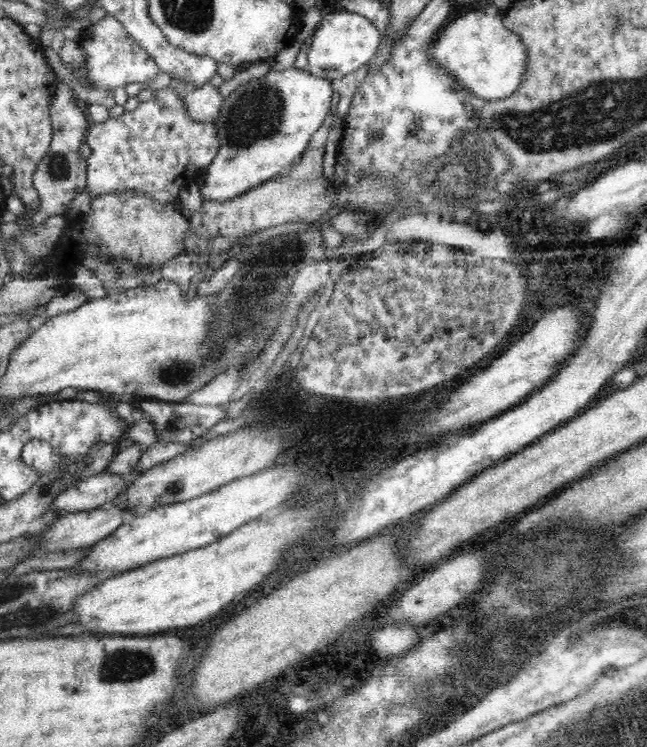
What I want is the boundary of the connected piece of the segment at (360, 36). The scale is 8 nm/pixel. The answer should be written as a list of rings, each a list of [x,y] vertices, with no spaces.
[[[335,11],[322,17],[321,24],[312,35],[312,42],[307,52],[307,71],[314,76],[327,78],[331,82],[337,83],[339,78],[362,68],[376,54],[378,45],[381,43],[381,32],[377,26],[368,18],[348,11]]]

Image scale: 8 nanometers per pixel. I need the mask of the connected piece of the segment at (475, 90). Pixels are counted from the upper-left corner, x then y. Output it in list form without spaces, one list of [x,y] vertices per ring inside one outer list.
[[[472,10],[448,22],[439,32],[439,36],[431,44],[429,57],[438,63],[448,74],[464,85],[466,90],[476,97],[486,100],[498,100],[509,97],[521,83],[526,65],[527,50],[517,34],[508,30],[502,22],[503,12],[496,16],[486,16],[483,10]]]

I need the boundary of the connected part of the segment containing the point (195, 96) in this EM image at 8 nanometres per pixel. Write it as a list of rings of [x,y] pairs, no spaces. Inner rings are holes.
[[[217,82],[188,89],[183,96],[183,106],[192,120],[213,122],[214,125],[221,115],[222,101],[223,97],[218,93]]]

